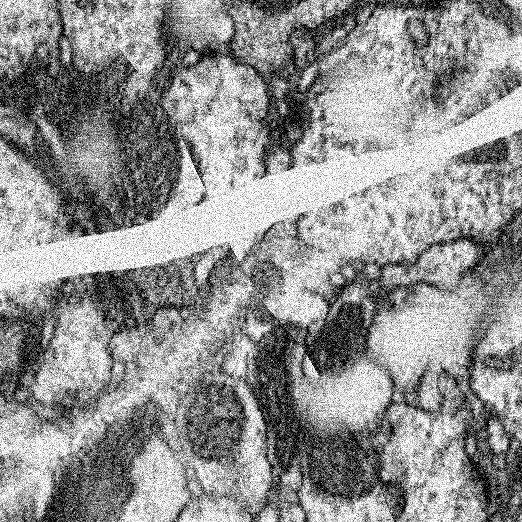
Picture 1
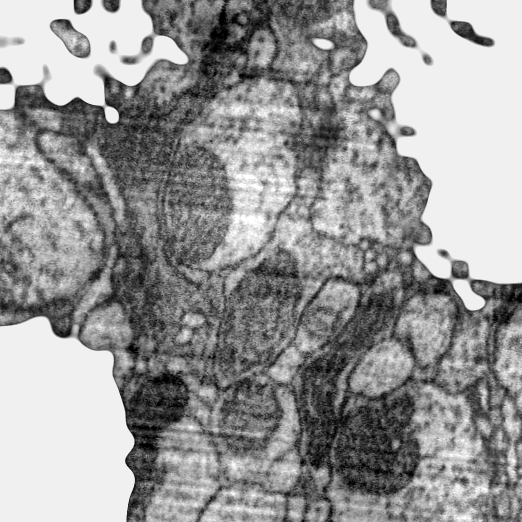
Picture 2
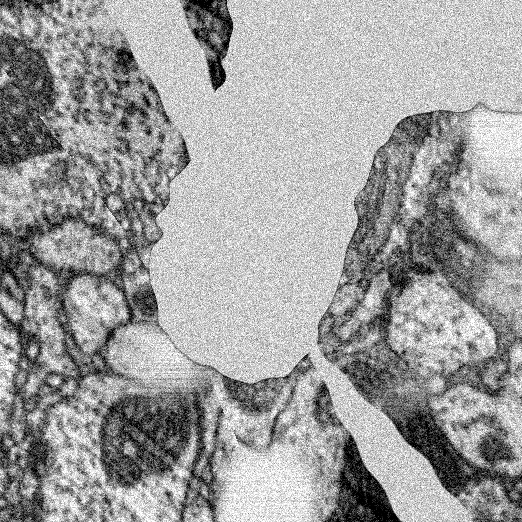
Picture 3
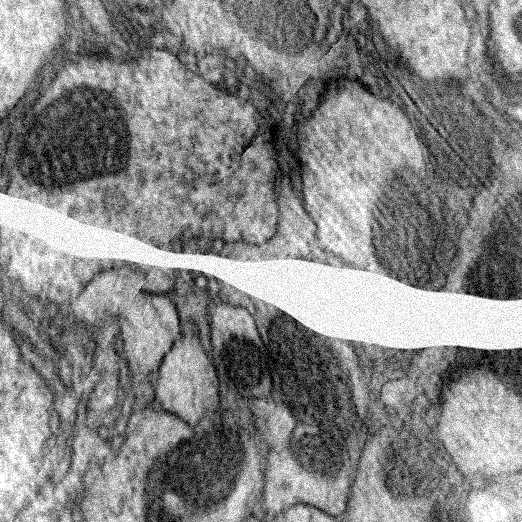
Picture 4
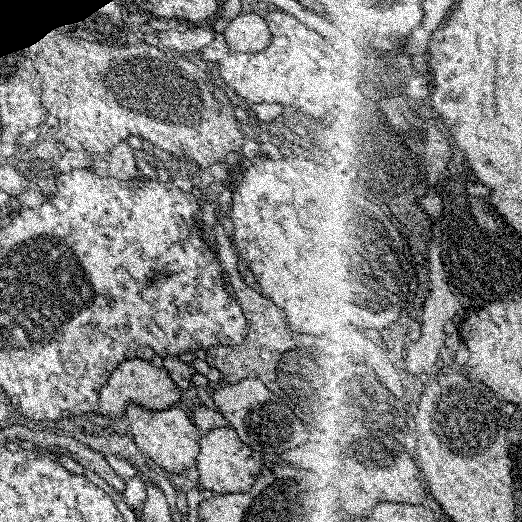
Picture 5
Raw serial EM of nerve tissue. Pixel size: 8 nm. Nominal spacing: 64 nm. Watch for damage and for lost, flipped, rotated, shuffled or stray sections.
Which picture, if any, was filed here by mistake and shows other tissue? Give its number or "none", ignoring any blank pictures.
none

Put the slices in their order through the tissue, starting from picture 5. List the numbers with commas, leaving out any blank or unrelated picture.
5, 4, 3, 2, 1

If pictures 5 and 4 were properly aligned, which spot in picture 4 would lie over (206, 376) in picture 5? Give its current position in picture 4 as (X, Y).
(210, 283)

